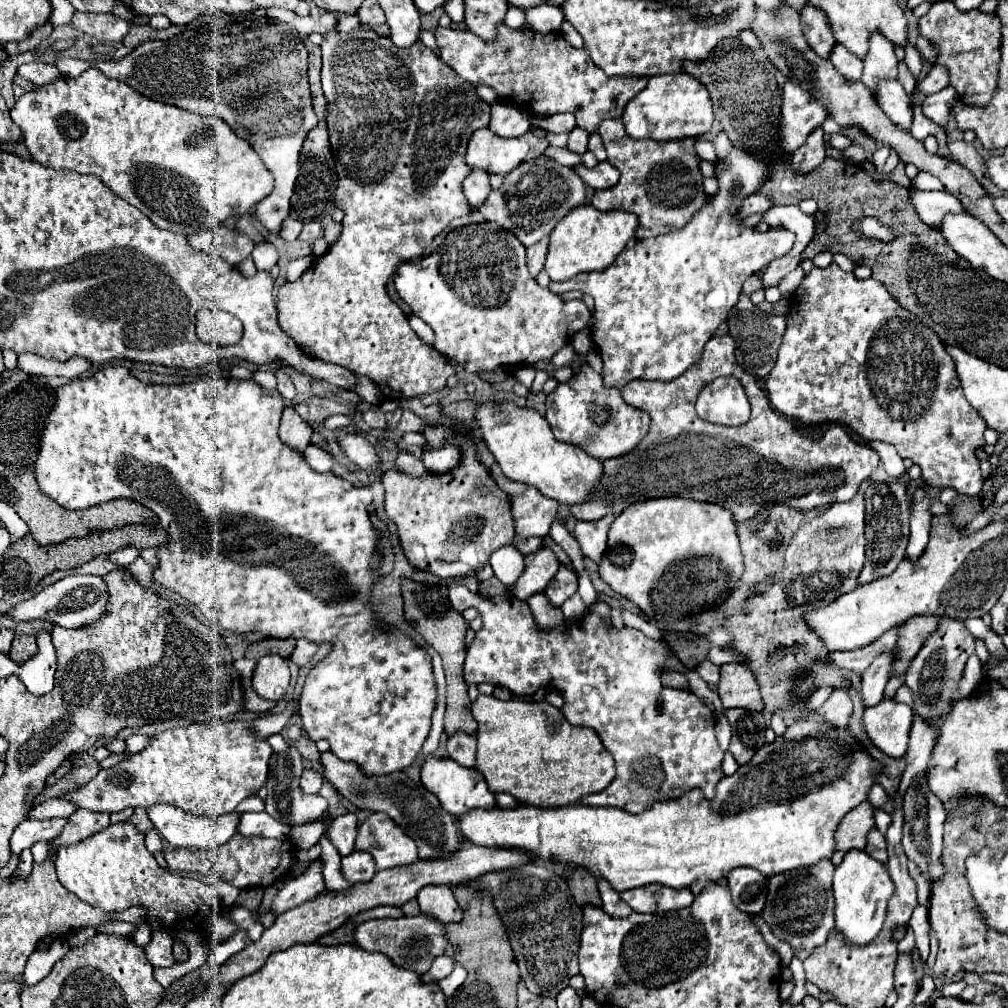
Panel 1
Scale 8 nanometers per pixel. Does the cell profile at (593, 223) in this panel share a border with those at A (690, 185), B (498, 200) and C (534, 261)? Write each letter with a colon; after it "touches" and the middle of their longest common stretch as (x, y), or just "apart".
A: touches (623, 211)
B: touches (564, 216)
C: touches (546, 252)

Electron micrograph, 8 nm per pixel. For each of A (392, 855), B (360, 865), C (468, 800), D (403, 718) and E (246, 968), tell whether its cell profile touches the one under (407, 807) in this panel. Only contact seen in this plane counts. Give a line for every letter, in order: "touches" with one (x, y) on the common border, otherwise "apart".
A: touches (400, 828)
B: apart
C: touches (438, 800)
D: touches (360, 768)
E: touches (443, 857)

